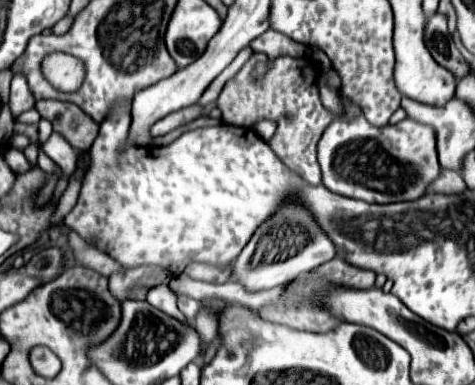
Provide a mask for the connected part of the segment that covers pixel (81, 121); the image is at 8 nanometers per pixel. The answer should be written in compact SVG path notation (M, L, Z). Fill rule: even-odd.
M41 99L37 101L35 109L41 113L41 117L49 119L53 123L53 131L61 133L79 153L87 151L97 137L99 125L73 103Z

